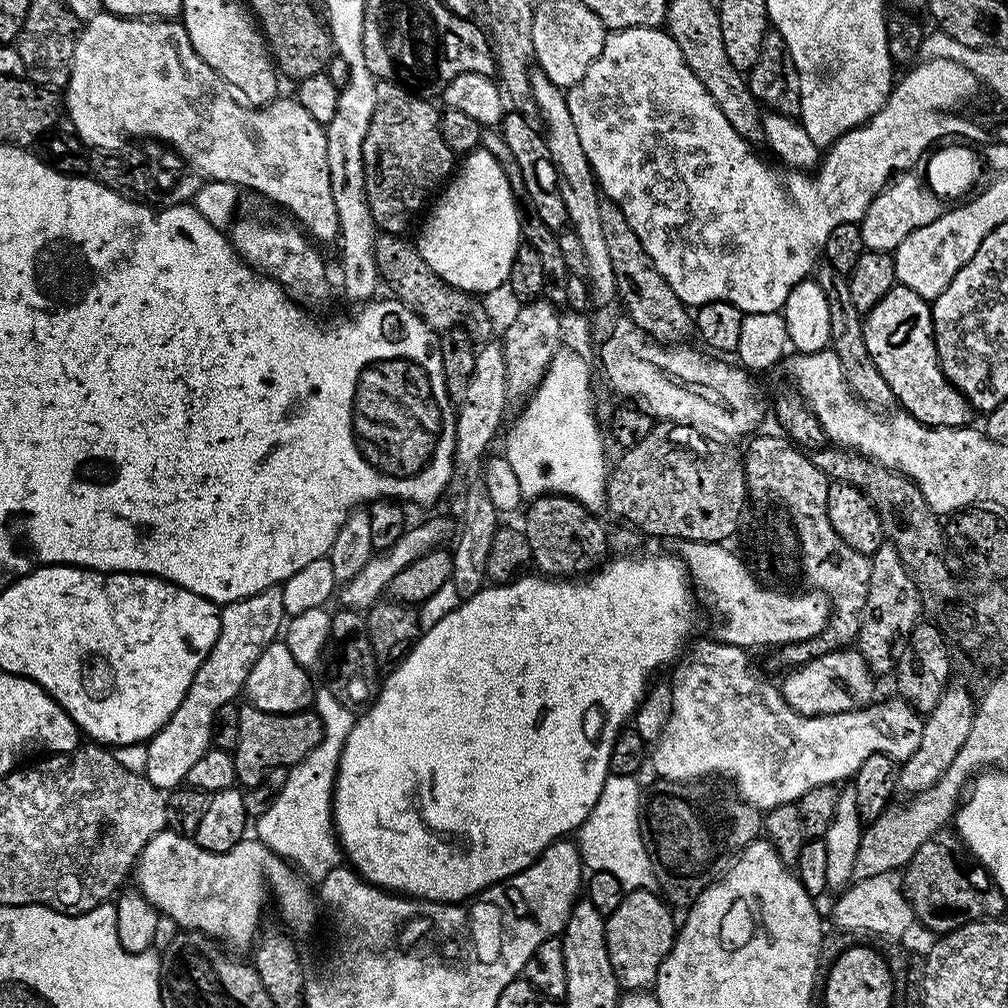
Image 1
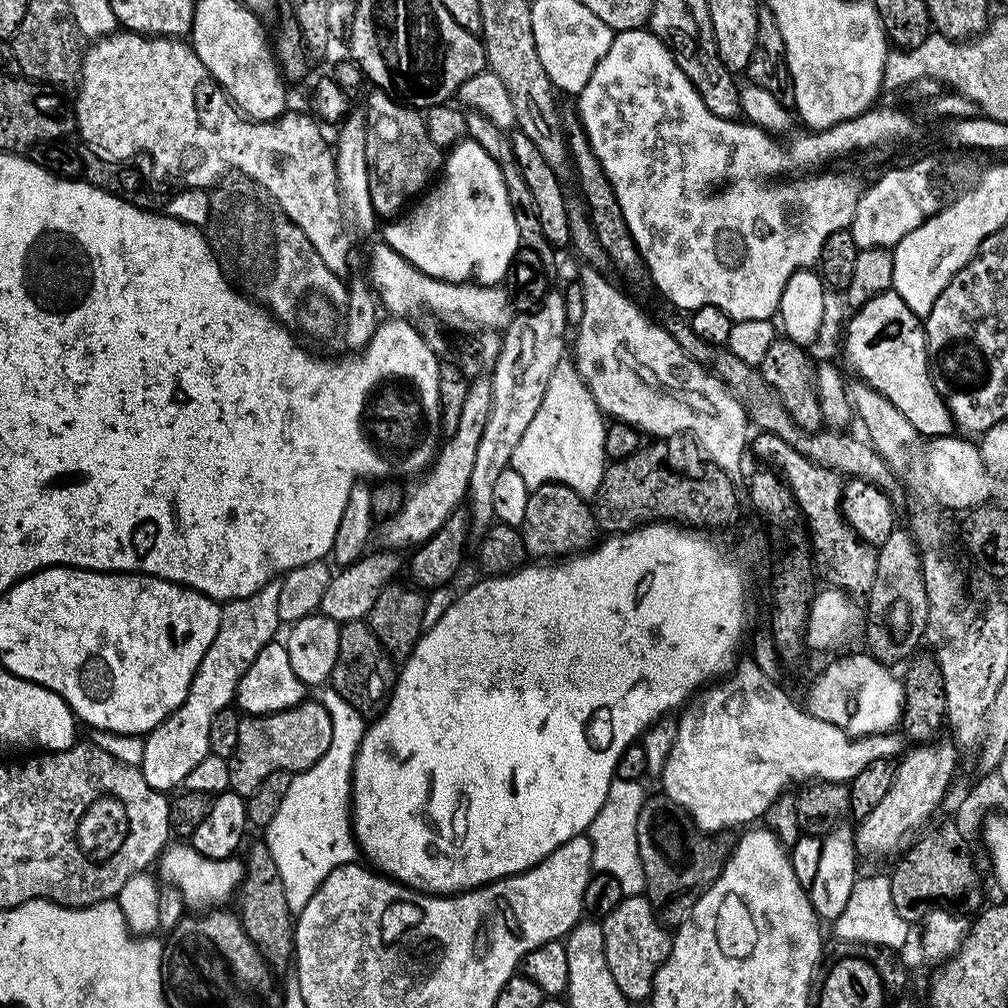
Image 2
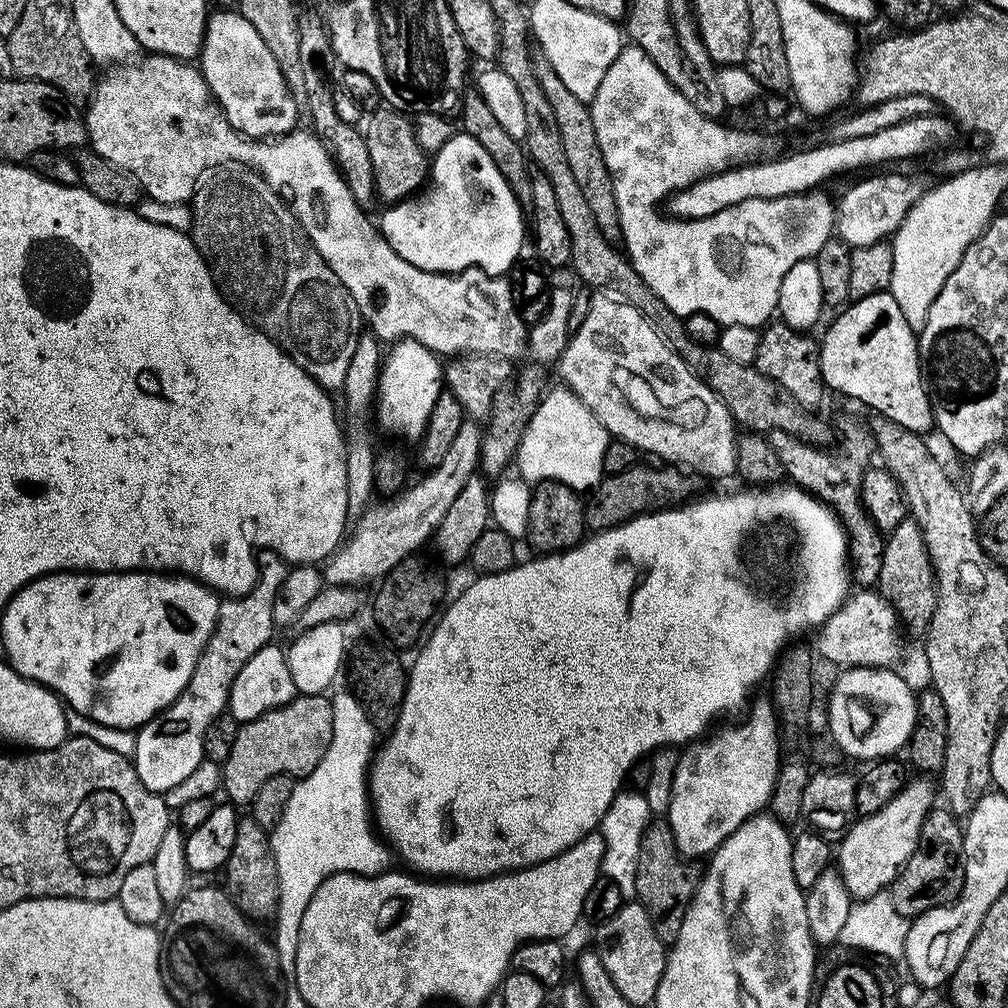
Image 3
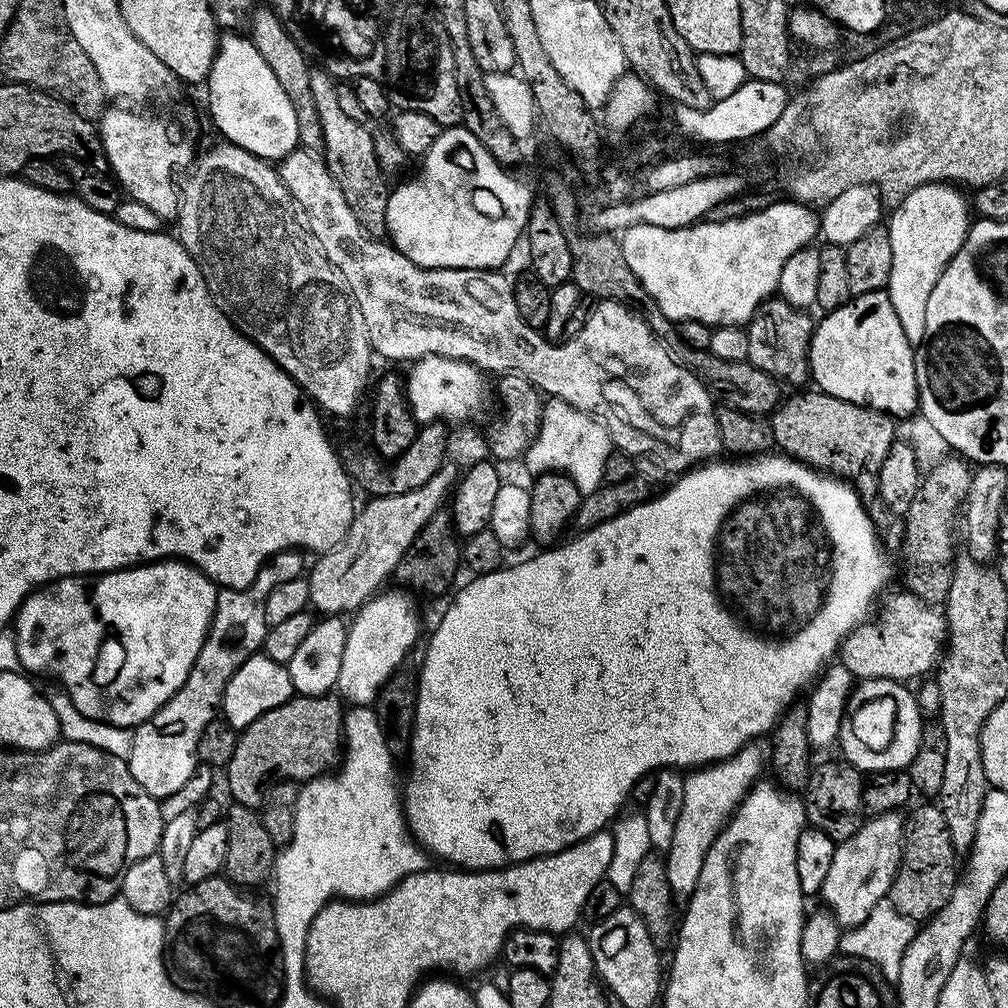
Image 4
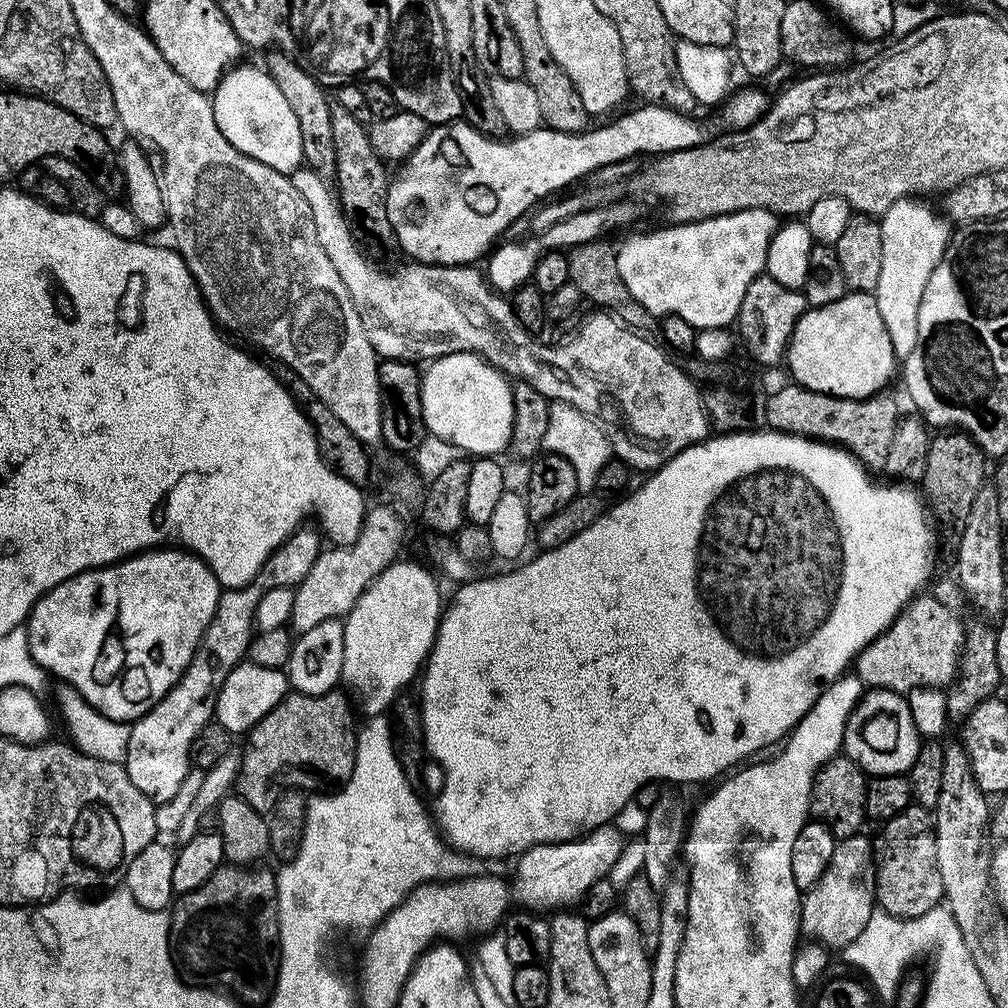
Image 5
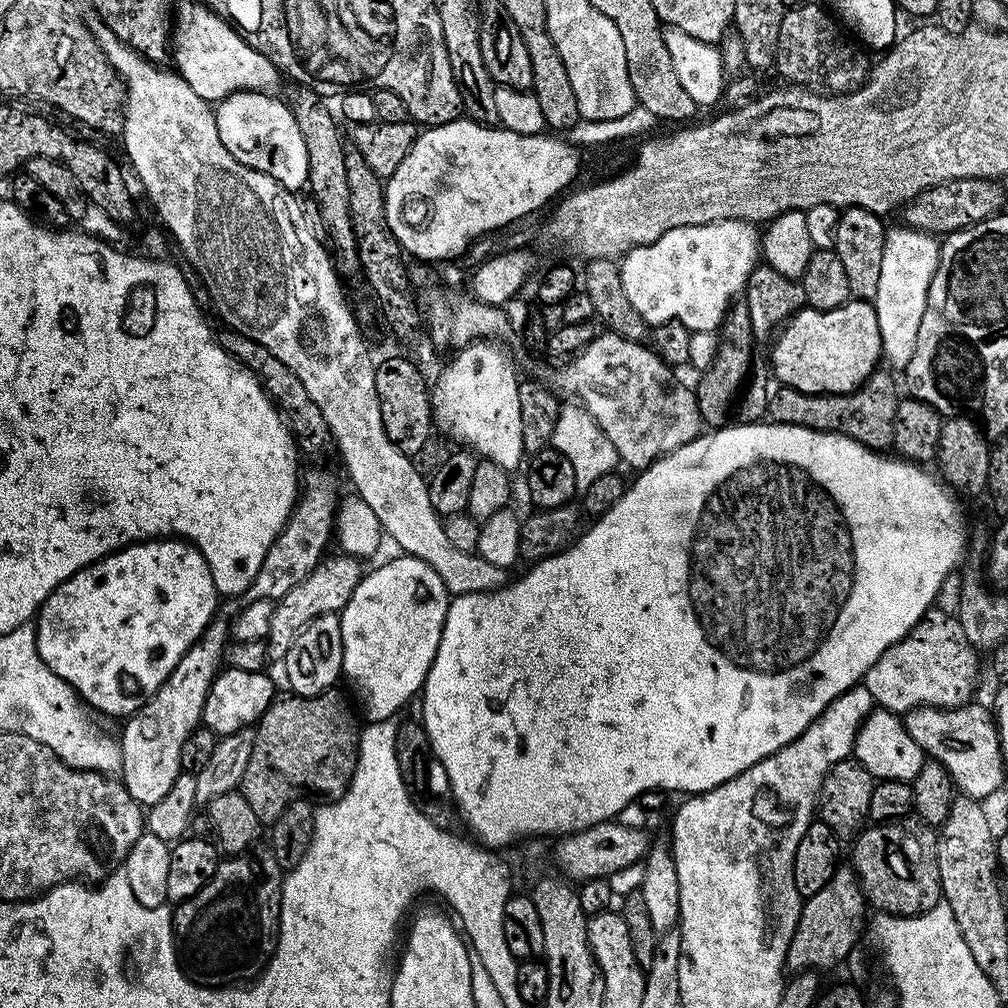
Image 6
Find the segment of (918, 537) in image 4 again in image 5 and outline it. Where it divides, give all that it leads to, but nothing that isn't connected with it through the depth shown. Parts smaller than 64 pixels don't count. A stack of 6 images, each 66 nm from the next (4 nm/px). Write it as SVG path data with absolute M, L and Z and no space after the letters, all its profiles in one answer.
M944 430L931 437L926 458L926 474L922 481L922 496L935 519L937 516L940 520L966 520L974 498L986 484L984 463L984 453L964 432Z

